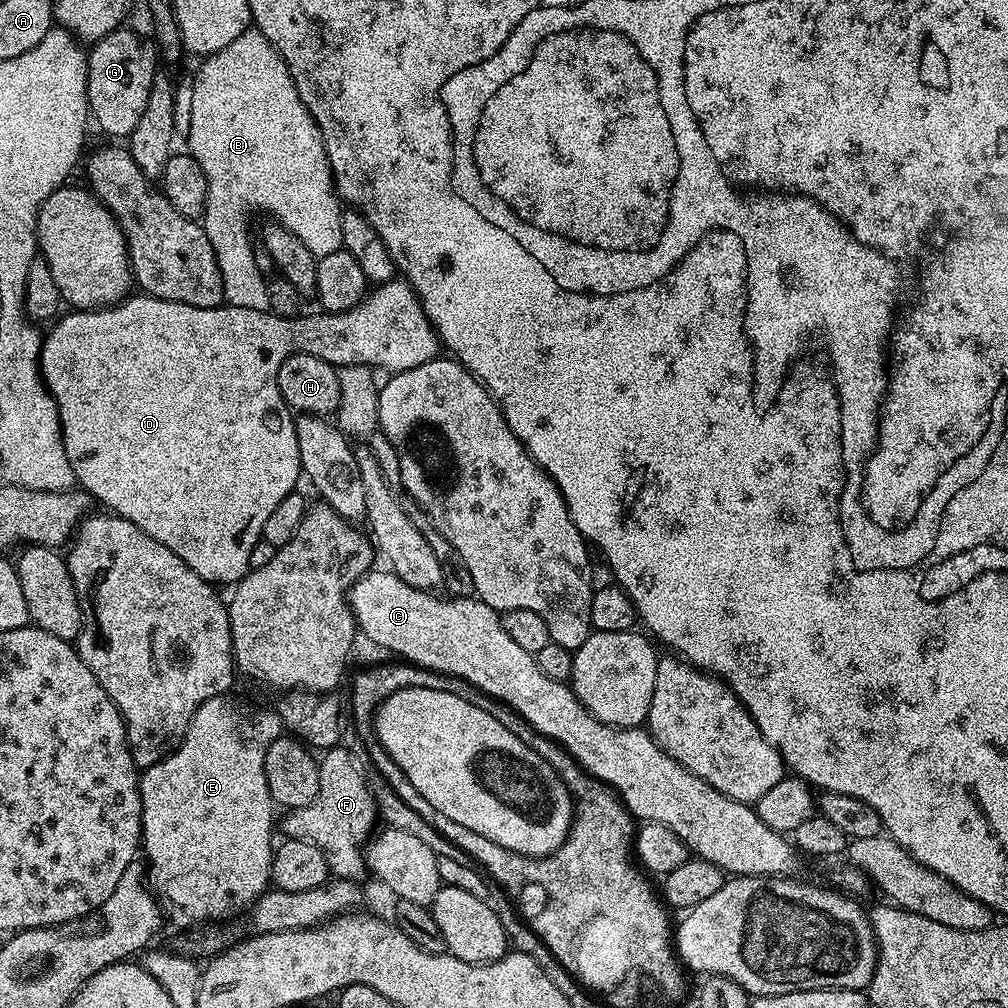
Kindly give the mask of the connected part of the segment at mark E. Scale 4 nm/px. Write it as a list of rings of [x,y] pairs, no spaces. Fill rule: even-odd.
[[[232,694],[215,696],[202,706],[194,714],[194,718],[188,723],[188,729],[184,731],[184,738],[171,749],[159,762],[150,765],[139,773],[140,778],[140,842],[142,856],[146,861],[146,879],[152,895],[156,897],[163,915],[168,916],[180,927],[180,930],[188,930],[193,926],[204,926],[209,922],[228,922],[231,916],[236,916],[240,911],[251,909],[252,905],[269,891],[272,878],[272,854],[274,851],[274,839],[272,840],[272,800],[270,786],[267,785],[266,754],[268,748],[276,739],[282,736],[285,726],[280,721],[280,715],[275,710],[268,712],[264,708],[251,708],[240,700],[235,700]]]

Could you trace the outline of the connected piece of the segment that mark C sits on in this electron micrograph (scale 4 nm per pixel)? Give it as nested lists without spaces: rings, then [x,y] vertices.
[[[369,570],[365,576],[348,591],[348,605],[356,619],[361,637],[380,648],[397,652],[401,661],[415,664],[418,668],[429,668],[444,676],[457,676],[465,685],[485,692],[513,708],[531,728],[538,729],[543,736],[549,736],[562,745],[580,764],[589,776],[607,784],[621,800],[625,808],[640,822],[661,824],[672,831],[693,857],[710,862],[726,874],[738,876],[788,876],[796,868],[798,853],[787,835],[770,830],[762,818],[758,818],[755,807],[743,804],[710,786],[702,778],[686,770],[670,754],[666,754],[643,727],[615,728],[594,718],[584,709],[580,699],[572,693],[571,687],[563,680],[546,678],[538,670],[536,657],[521,650],[510,639],[510,634],[500,624],[501,613],[495,612],[486,602],[478,598],[447,598],[439,600],[431,591],[416,589],[407,585],[391,570],[376,572]]]

